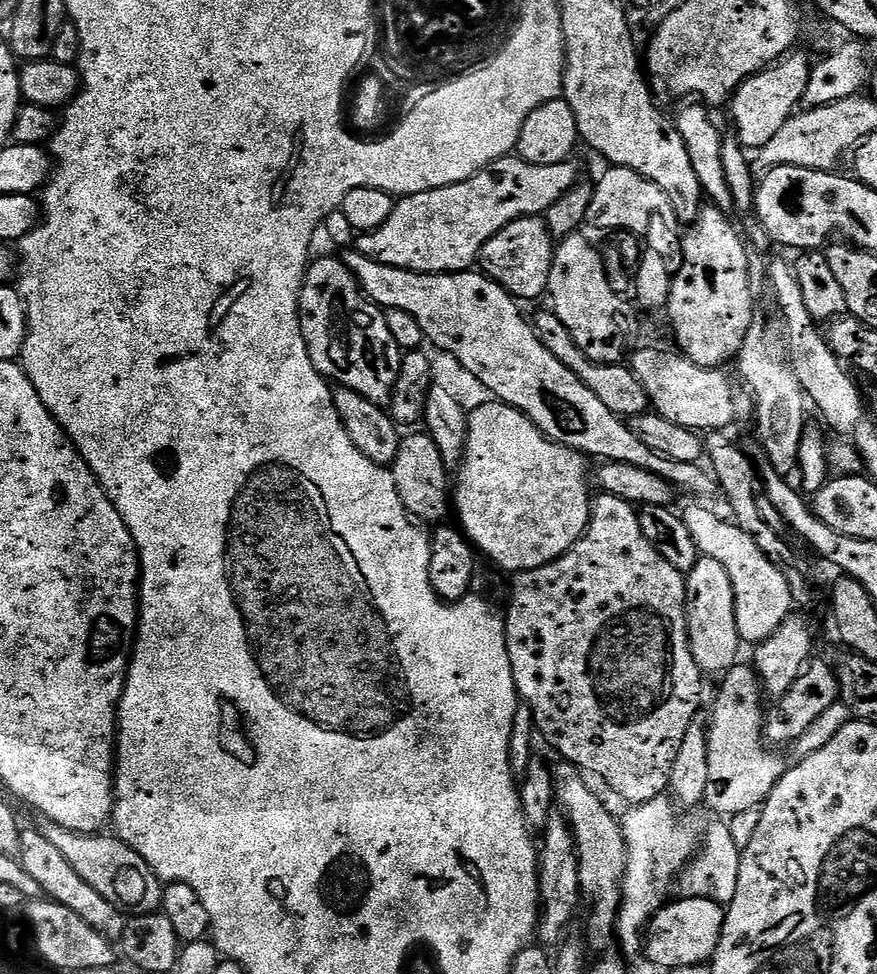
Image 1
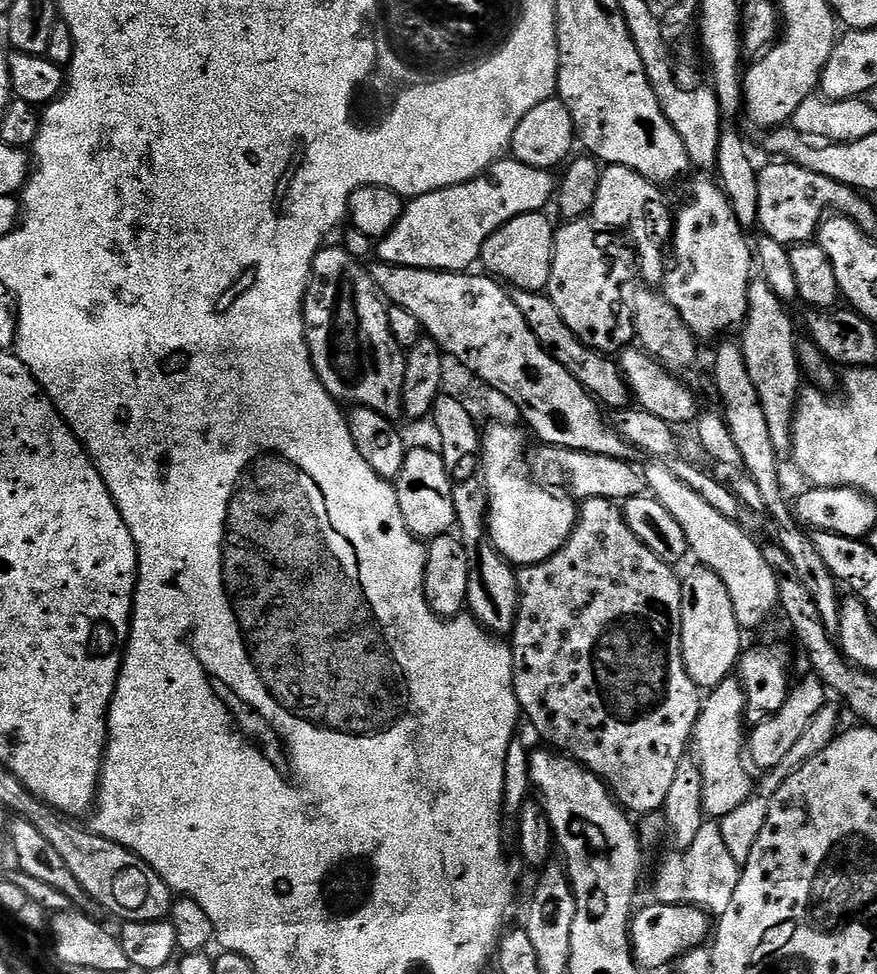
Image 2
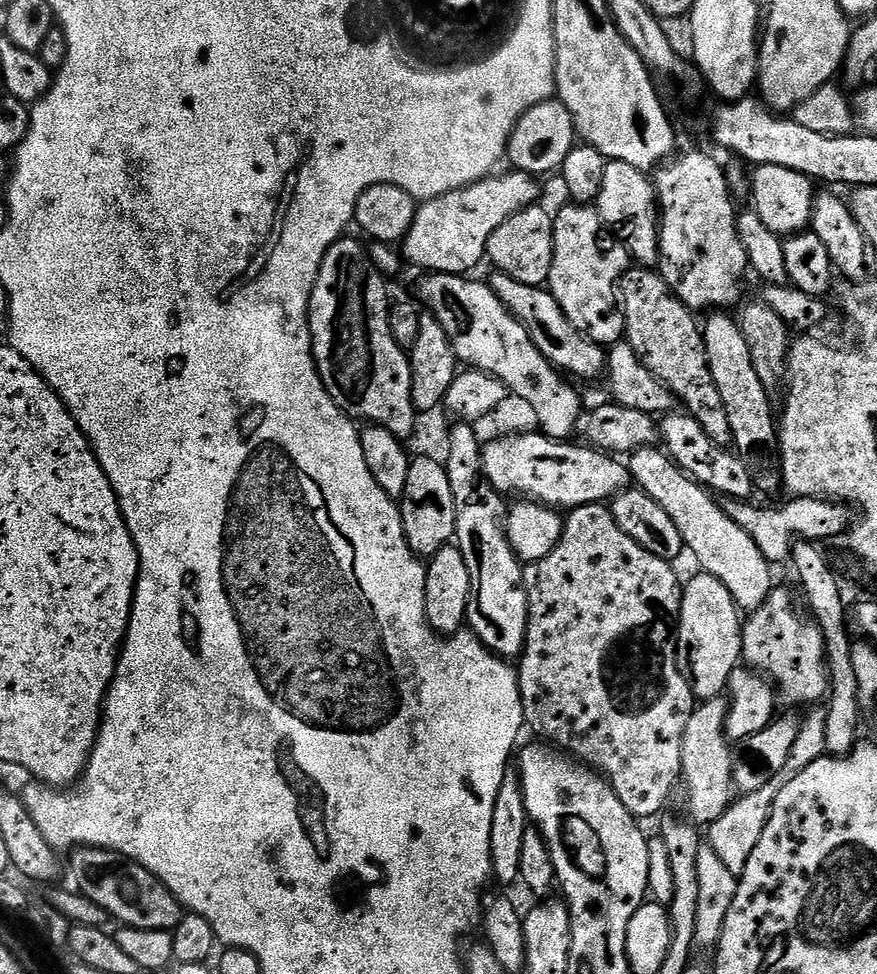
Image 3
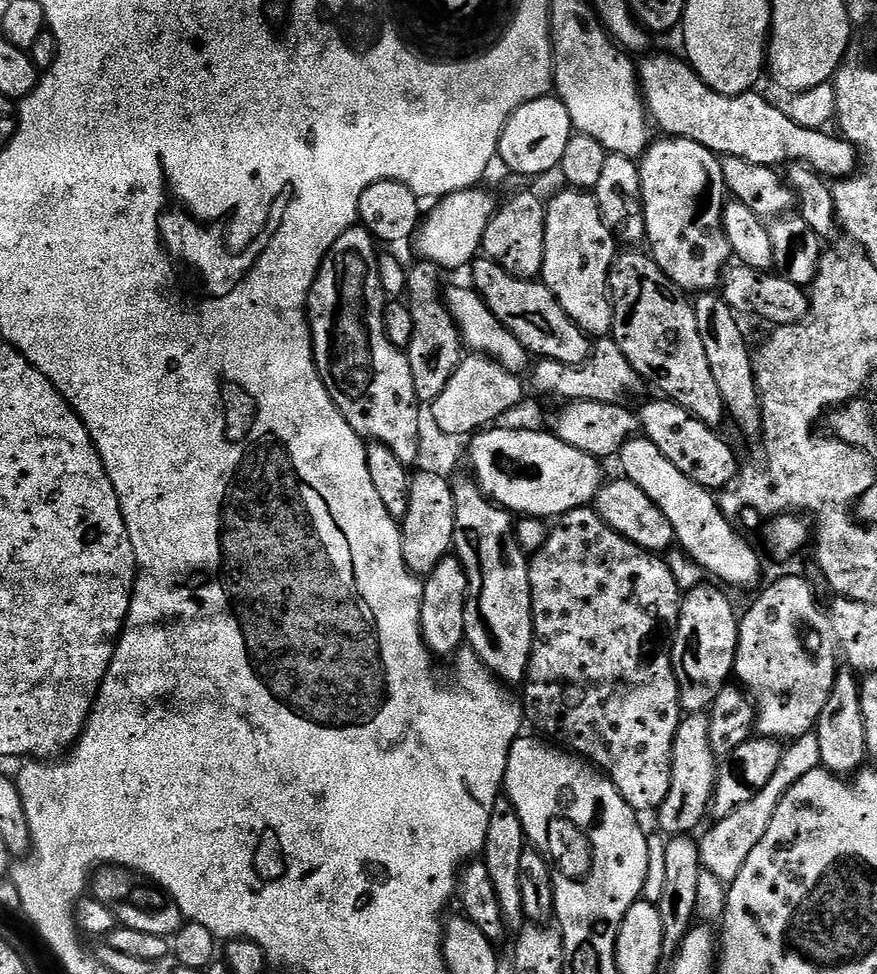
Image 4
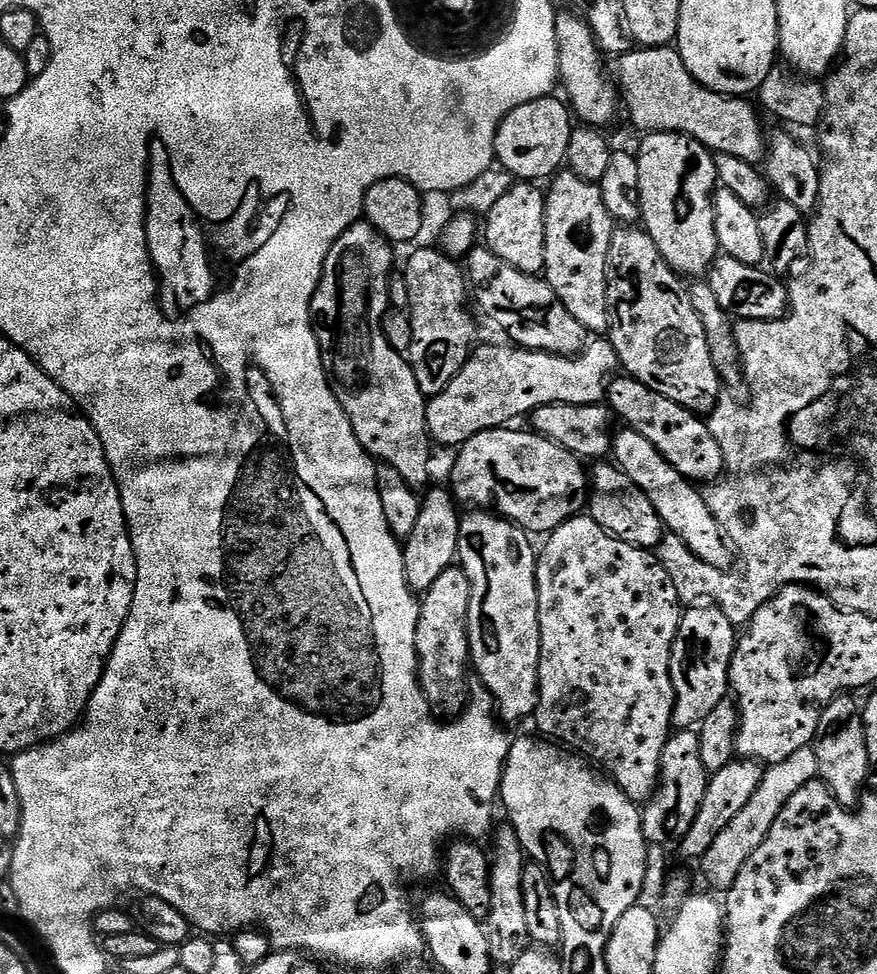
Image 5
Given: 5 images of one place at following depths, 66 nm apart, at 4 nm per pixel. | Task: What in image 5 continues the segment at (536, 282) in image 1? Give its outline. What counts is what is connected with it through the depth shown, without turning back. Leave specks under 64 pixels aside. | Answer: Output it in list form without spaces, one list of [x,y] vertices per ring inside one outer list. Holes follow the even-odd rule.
[[[515,182],[487,212],[485,224],[482,224],[483,243],[506,266],[525,272],[531,276],[540,276],[546,262],[546,192],[536,182]]]

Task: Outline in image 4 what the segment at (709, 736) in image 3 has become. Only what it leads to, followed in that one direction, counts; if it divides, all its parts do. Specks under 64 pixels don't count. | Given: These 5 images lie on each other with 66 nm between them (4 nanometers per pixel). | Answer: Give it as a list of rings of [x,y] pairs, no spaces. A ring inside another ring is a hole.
[[[688,714],[683,717],[676,731],[672,747],[672,777],[670,794],[658,809],[659,831],[665,837],[687,836],[709,815],[712,791],[716,789],[718,758],[708,745],[708,717],[704,714]]]

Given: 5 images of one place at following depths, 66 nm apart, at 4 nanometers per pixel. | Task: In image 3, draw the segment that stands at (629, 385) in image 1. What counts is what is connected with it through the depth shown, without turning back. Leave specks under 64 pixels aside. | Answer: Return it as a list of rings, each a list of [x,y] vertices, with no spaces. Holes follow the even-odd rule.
[[[493,275],[490,287],[500,301],[502,301],[512,317],[526,330],[545,358],[552,363],[552,367],[561,373],[569,372],[580,380],[592,380],[595,376],[603,377],[606,372],[606,352],[601,345],[589,340],[583,332],[576,331],[576,327],[562,314],[562,306],[553,298],[547,287],[535,288],[526,286],[522,282],[514,282],[509,276]]]

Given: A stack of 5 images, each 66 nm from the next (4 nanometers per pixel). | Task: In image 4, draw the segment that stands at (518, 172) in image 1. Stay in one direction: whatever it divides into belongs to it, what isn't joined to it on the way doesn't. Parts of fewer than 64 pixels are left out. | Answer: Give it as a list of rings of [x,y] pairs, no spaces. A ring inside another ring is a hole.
[[[483,187],[467,188],[461,192],[455,192],[443,197],[431,211],[423,217],[418,229],[418,241],[420,240],[420,252],[425,261],[436,265],[441,270],[447,268],[467,269],[472,261],[477,259],[478,253],[484,247],[484,235],[486,226],[490,226],[490,218],[496,212],[498,200],[495,200],[488,192],[483,192]]]

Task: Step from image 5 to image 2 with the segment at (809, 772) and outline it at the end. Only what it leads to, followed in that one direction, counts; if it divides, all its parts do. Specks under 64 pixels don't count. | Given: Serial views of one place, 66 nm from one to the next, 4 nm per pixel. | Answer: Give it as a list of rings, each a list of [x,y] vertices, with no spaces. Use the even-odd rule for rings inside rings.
[[[832,700],[827,701],[822,710],[815,715],[815,718],[811,720],[810,726],[806,728],[806,733],[802,734],[796,742],[794,747],[782,758],[782,762],[779,766],[772,769],[768,773],[765,773],[761,779],[762,782],[758,784],[758,793],[755,793],[750,799],[738,806],[737,810],[732,811],[730,814],[721,817],[720,828],[722,832],[722,838],[739,865],[744,865],[748,861],[750,850],[753,849],[754,842],[757,841],[758,834],[761,833],[762,826],[765,825],[765,820],[768,817],[768,801],[770,797],[781,788],[782,782],[792,772],[796,772],[806,761],[812,757],[816,757],[822,750],[829,745],[829,742],[834,740],[838,734],[838,722],[840,720],[840,708],[841,705]],[[835,702],[835,703],[834,703]],[[840,707],[840,708],[839,708]],[[838,726],[838,727],[837,727]],[[760,790],[764,794],[760,794]]]

